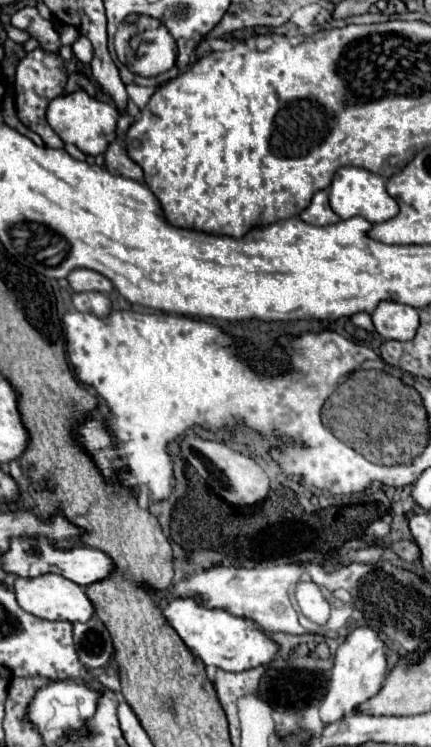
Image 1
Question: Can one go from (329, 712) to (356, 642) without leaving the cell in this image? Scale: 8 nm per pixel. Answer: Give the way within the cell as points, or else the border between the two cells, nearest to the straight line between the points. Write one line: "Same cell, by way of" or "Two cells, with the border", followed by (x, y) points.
Same cell, by way of (330, 704), (351, 681)

